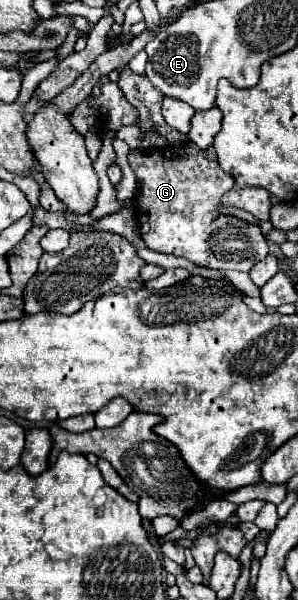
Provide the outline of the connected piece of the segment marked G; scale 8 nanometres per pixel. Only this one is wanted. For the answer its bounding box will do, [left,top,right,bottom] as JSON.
[128,145,268,271]

